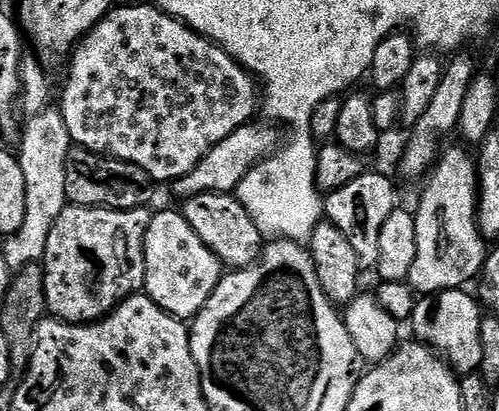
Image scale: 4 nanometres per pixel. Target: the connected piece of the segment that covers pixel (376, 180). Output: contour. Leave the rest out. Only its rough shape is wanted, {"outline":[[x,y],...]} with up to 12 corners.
{"outline":[[366,170],[327,193],[324,216],[375,269],[382,225],[398,207],[388,176]]}

